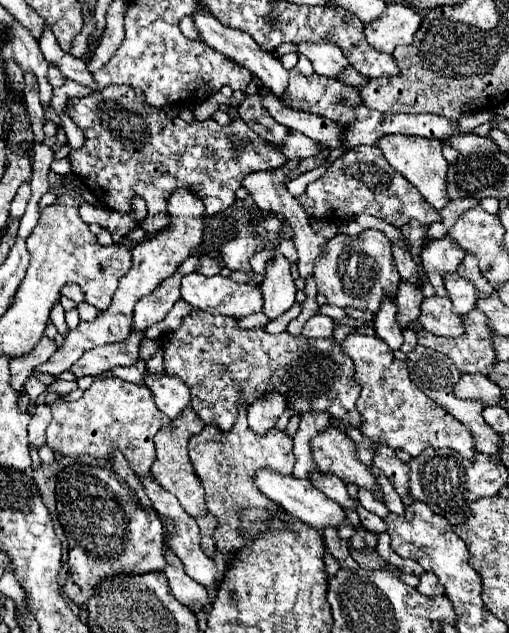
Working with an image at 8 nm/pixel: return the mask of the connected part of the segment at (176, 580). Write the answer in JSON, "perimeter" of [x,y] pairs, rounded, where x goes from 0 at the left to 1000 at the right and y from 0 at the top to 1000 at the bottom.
{"perimeter":[[[322,872],[322,878],[326,878],[326,897],[322,897],[322,907],[330,910],[330,916],[334,916],[334,932],[338,932],[338,938],[361,954],[361,957],[369,957],[373,964],[381,964],[385,967],[385,961],[381,961],[381,954],[385,954],[385,948],[393,948],[405,961],[409,961],[409,938],[405,938],[405,929],[401,926],[393,926],[393,923],[385,923],[385,916],[377,916],[365,904],[361,904],[361,894],[346,885],[346,878],[338,878],[338,872]]]}

